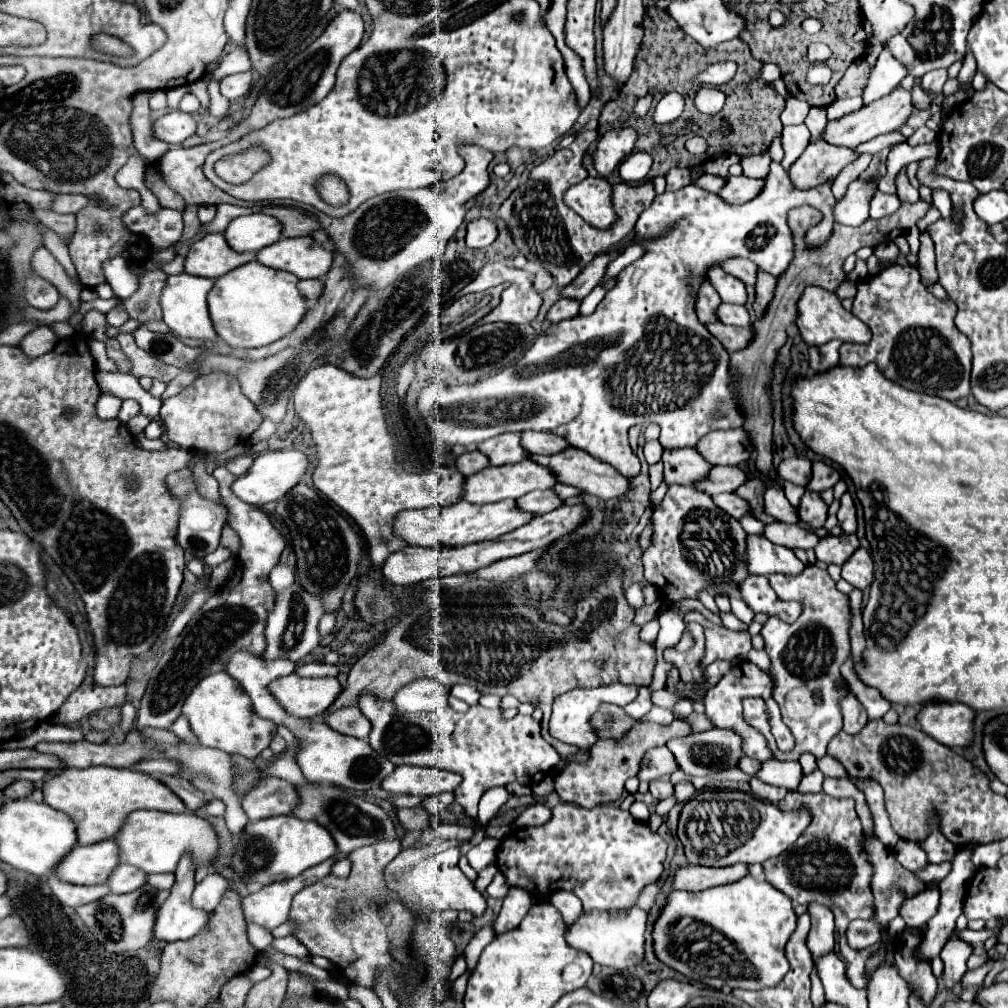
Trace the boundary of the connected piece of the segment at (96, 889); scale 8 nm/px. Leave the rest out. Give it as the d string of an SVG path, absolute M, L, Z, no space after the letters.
M51 878L51 888L55 890L55 896L59 898L59 902L67 904L67 906L89 904L91 900L99 900L105 894L109 894L109 888L105 884L99 884L99 886L73 886L73 884L65 884L57 878Z

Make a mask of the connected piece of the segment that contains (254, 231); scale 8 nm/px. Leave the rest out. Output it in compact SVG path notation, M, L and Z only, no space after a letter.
M255 212L231 220L223 236L235 252L257 252L281 238L281 224L271 216Z

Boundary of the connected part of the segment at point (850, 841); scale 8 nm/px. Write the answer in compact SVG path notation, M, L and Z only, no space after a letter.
M789 790L787 796L779 802L779 808L793 810L801 804L807 804L811 810L811 824L809 828L797 838L797 842L787 848L787 852L763 862L765 878L769 884L773 884L777 890L781 890L785 896L789 896L797 904L809 906L811 902L827 906L835 914L835 930L837 930L837 944L847 966L847 978L855 988L867 988L869 978L873 970L867 970L867 960L877 954L879 950L885 950L885 962L881 966L893 966L895 958L895 942L889 942L885 924L881 928L881 940L879 944L873 944L871 950L851 950L845 942L845 928L851 920L863 918L873 920L875 918L875 906L873 906L873 892L871 892L871 876L873 866L869 862L867 850L863 848L863 828L855 814L855 802L853 800L839 800L831 798L825 792L817 794L801 794L799 790Z

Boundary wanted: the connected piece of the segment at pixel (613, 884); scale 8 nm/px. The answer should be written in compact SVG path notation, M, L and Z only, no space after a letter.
M559 802L553 816L543 826L511 830L499 850L497 866L507 876L509 886L523 888L535 898L549 898L555 890L569 890L583 902L583 910L619 910L633 906L643 886L657 882L663 872L667 844L659 834L653 834L647 824L635 822L629 812L613 806L595 806L591 810L577 804Z

